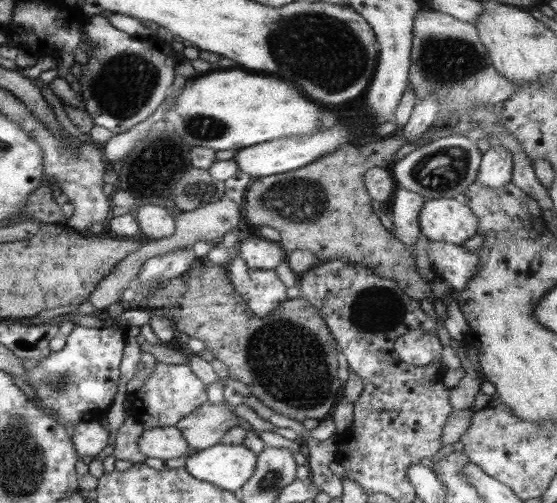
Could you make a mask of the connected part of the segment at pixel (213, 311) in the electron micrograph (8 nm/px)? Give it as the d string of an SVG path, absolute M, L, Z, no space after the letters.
M206 256L196 258L184 275L152 287L145 296L144 307L153 314L169 314L178 333L184 332L190 338L204 341L206 351L215 358L215 364L224 362L230 378L247 384L252 394L275 412L297 421L308 418L321 421L339 402L344 385L337 375L339 346L325 320L304 297L286 299L266 316L256 316L229 281L227 269L213 264Z

